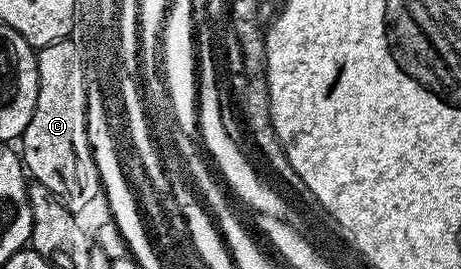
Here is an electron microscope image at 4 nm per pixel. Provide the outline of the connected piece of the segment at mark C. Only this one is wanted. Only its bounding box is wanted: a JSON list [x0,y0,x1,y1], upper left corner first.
[21,38,101,210]

